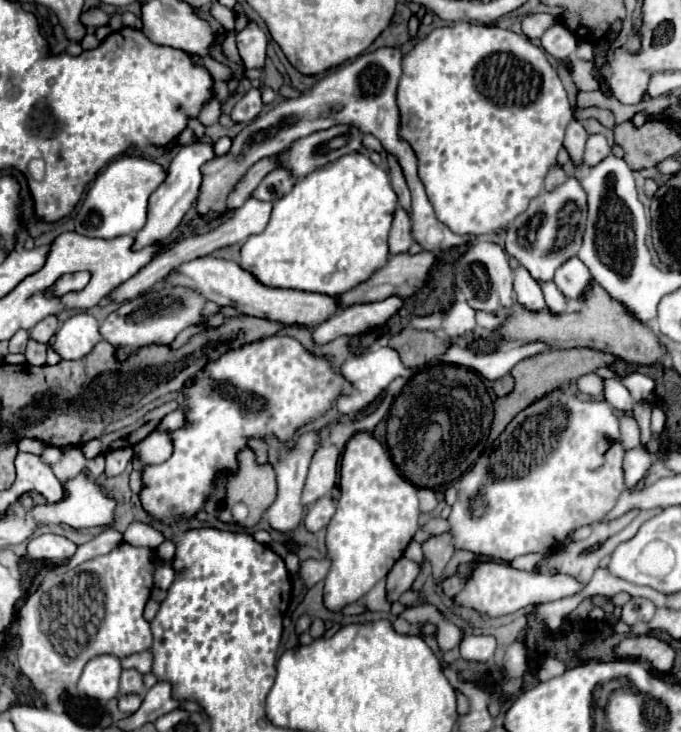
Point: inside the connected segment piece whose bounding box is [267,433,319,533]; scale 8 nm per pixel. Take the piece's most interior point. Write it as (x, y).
(291, 470)

